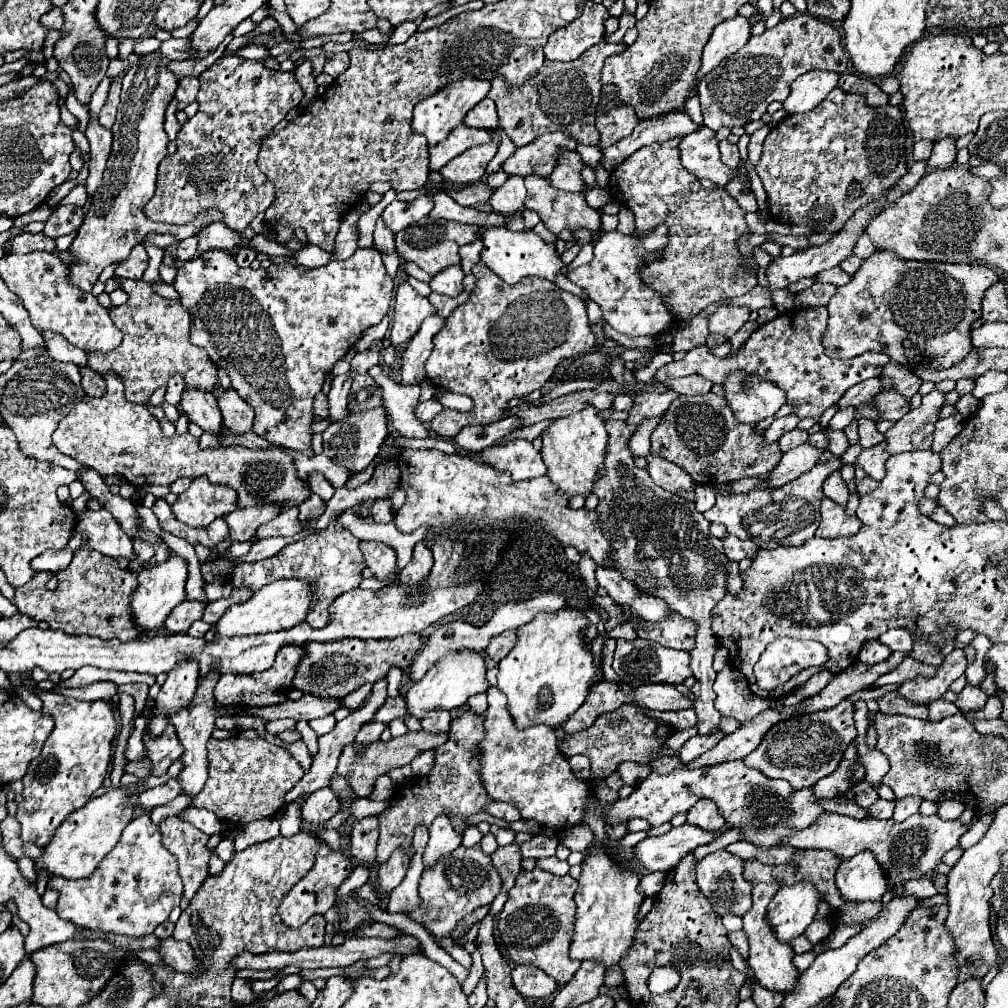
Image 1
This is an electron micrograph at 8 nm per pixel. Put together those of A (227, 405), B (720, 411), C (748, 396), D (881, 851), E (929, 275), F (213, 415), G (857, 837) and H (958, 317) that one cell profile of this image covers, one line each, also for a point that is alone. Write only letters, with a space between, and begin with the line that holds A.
A
B
C
D G
E H
F

